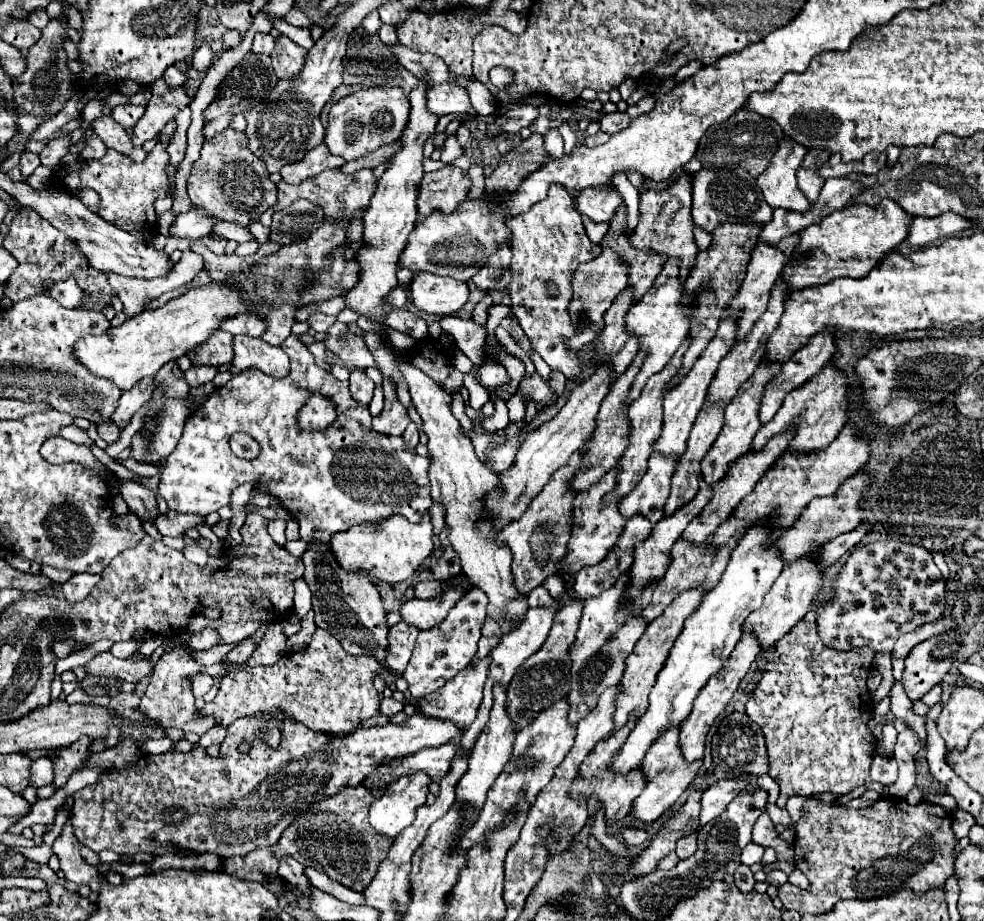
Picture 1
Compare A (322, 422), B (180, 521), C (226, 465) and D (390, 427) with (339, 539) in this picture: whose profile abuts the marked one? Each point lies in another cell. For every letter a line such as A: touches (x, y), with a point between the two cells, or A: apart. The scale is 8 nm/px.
A: apart
B: apart
C: touches (379, 523)
D: apart

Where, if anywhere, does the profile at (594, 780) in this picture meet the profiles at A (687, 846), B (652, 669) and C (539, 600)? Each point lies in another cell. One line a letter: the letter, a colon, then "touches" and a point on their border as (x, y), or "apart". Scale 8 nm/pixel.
A: apart
B: touches (625, 725)
C: apart

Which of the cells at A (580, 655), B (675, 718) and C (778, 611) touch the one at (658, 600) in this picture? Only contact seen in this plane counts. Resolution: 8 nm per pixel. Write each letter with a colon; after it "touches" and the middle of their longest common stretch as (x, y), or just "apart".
A: touches (638, 616)
B: touches (724, 568)
C: apart

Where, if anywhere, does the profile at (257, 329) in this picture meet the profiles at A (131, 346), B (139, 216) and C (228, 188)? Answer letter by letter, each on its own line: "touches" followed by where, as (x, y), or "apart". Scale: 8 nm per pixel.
A: touches (232, 316)
B: apart
C: apart

